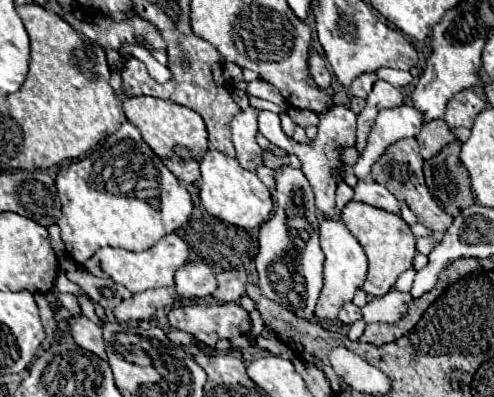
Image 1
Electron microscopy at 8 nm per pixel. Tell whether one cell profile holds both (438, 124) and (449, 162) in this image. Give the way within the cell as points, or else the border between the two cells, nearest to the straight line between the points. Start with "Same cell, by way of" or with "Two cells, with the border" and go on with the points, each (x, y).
Two cells, with the border (424, 160), (431, 159), (431, 157), (437, 155), (443, 147), (455, 141), (456, 138)

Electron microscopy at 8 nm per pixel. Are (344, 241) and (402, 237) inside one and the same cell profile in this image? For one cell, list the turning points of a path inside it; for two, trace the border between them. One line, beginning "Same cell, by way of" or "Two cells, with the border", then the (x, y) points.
Two cells, with the border (338, 214), (342, 216), (347, 229), (361, 243), (361, 247), (363, 247), (368, 257), (368, 273), (362, 289)

